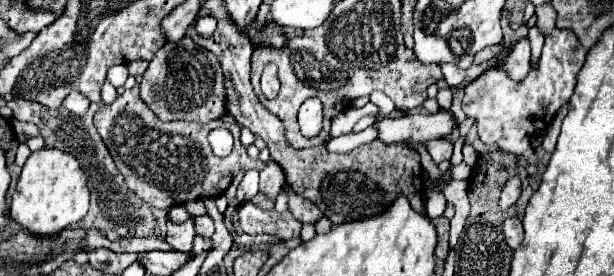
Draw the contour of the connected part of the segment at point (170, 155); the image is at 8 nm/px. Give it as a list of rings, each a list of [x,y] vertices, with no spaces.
[[[140,86],[120,94],[114,104],[100,106],[94,124],[110,150],[116,168],[122,172],[128,188],[154,208],[168,210],[174,204],[190,200],[206,200],[222,196],[240,172],[262,170],[266,164],[252,160],[240,142],[240,128],[234,126],[234,150],[228,158],[218,158],[210,150],[208,132],[212,124],[200,126],[192,122],[162,122],[140,98]]]

